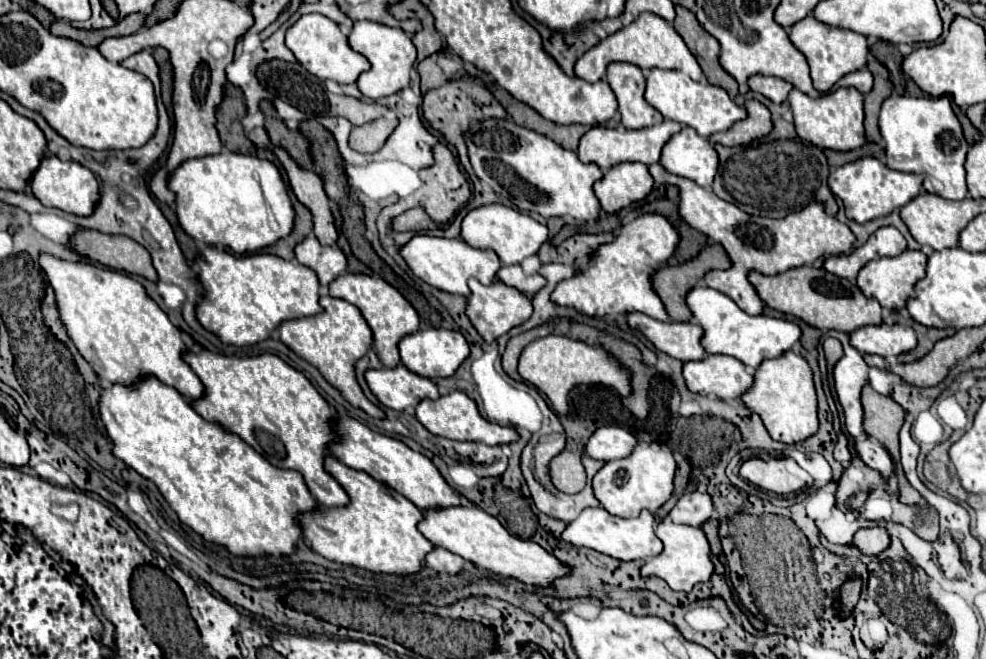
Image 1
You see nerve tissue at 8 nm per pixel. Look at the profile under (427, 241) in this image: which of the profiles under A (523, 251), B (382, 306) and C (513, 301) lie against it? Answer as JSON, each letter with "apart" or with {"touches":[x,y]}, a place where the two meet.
{"A":{"touches":[482,248]},"B":"apart","C":{"touches":[477,281]}}

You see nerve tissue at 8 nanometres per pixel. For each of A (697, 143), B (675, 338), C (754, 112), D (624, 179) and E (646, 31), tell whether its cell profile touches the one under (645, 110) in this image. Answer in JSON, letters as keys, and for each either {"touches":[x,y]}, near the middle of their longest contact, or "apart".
{"A":"apart","B":"apart","C":"apart","D":"apart","E":{"touches":[621,61]}}

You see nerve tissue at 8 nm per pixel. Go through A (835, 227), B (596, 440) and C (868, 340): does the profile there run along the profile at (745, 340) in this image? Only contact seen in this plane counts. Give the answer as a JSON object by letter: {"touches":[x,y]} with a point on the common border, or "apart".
{"A":{"touches":[726,295]},"B":"apart","C":"apart"}

